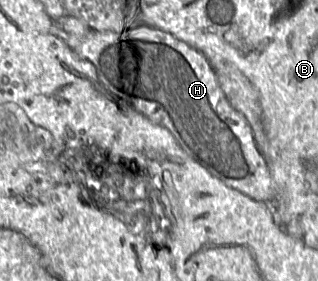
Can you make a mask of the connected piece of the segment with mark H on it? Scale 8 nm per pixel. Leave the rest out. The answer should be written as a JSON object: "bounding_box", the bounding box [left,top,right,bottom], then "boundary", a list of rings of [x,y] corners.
{"bounding_box":[72,29,275,203],"boundary":[[[147,29],[147,30],[125,30],[125,31],[88,31],[86,36],[72,47],[75,52],[81,58],[89,61],[96,70],[96,75],[99,83],[115,98],[125,100],[147,119],[156,125],[160,125],[167,129],[176,139],[181,148],[196,162],[203,166],[211,175],[217,177],[225,185],[233,188],[249,198],[270,203],[273,201],[275,187],[270,175],[268,165],[264,157],[260,154],[257,145],[254,140],[252,129],[245,118],[240,112],[232,107],[228,99],[226,98],[223,90],[220,87],[215,71],[211,67],[206,56],[195,48],[189,46],[187,43],[178,40],[169,32],[163,29]]]}

